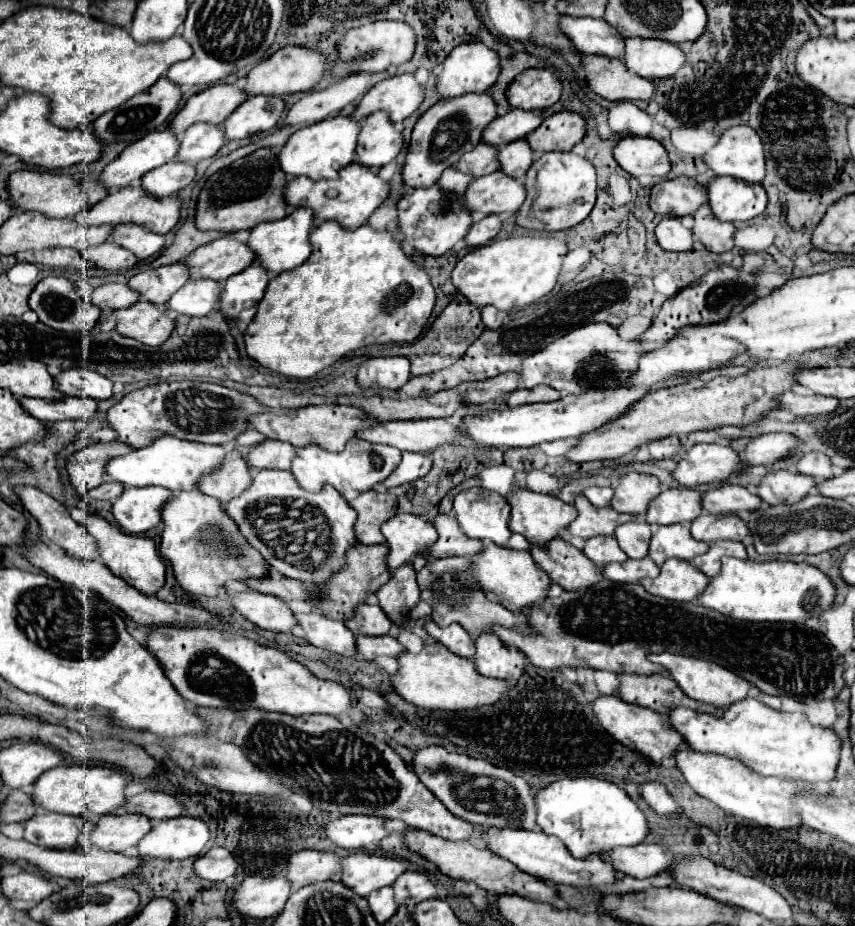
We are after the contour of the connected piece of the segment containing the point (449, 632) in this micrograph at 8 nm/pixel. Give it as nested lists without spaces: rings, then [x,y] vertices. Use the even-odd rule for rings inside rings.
[[[434,622],[426,624],[426,632],[436,638],[440,644],[444,644],[450,652],[472,658],[474,654],[474,640],[468,636],[468,632],[460,624],[450,624],[446,628],[438,628]]]

